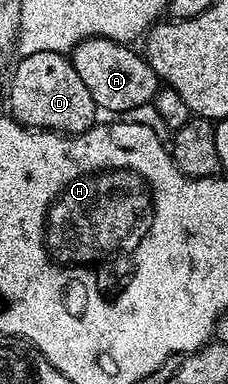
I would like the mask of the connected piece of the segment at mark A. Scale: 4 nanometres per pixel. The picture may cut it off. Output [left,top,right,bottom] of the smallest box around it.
[70,35,162,113]

